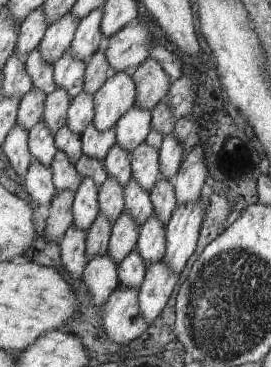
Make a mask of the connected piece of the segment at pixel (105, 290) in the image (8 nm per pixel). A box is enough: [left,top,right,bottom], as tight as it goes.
[82,253,119,305]

